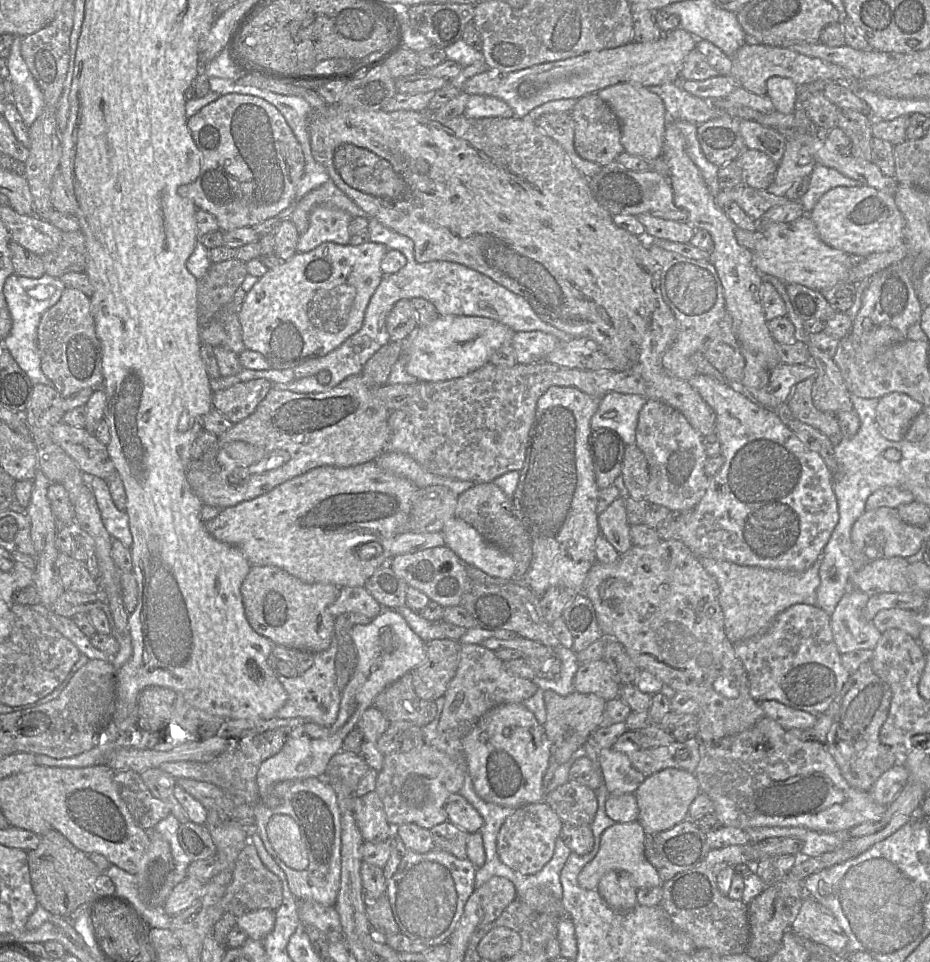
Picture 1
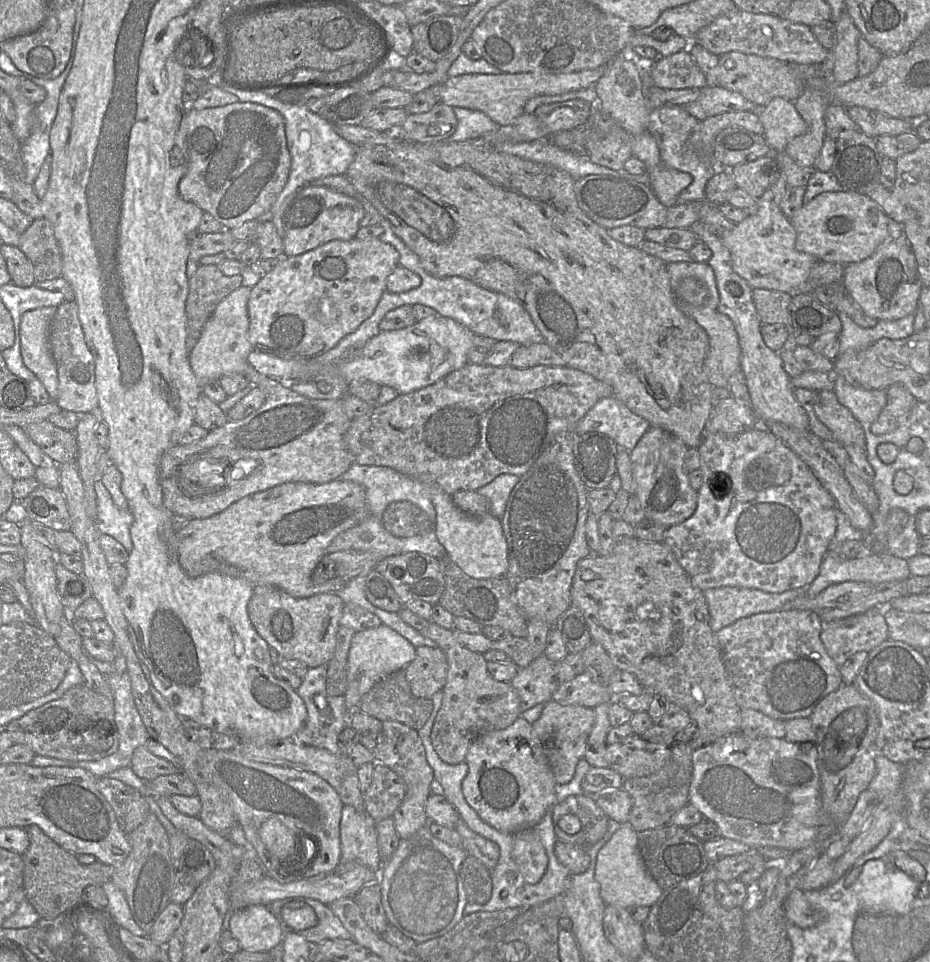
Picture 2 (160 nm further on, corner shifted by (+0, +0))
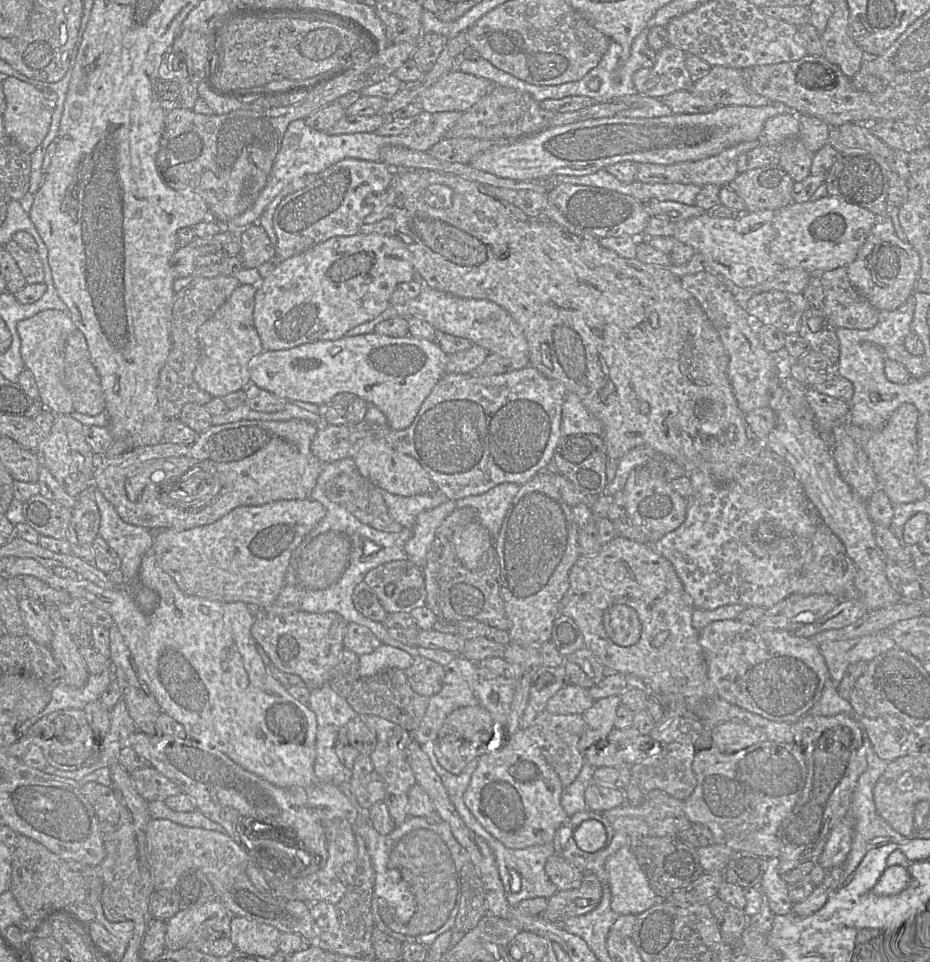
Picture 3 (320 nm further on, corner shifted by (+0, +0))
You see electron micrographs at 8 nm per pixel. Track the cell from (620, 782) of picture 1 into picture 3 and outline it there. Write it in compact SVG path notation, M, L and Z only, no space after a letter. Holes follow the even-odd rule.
M609 696L594 701L594 704L582 715L586 729L579 740L579 751L584 753L591 745L607 740L615 727L616 712L620 706L620 696Z

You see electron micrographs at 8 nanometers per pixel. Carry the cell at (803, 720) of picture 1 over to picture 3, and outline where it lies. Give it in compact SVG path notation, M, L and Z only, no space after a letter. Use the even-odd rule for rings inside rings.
M724 722L711 730L713 746L720 752L732 754L751 745L766 741L758 729L736 722Z

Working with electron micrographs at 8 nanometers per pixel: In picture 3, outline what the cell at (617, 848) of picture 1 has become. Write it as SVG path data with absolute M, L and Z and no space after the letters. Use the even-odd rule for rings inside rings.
M629 845L610 856L605 868L610 884L611 908L620 916L638 916L660 901Z

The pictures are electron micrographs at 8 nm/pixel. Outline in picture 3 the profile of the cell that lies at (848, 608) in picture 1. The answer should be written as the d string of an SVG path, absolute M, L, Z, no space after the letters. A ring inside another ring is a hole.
M889 629L855 639L827 641L819 645L830 678L836 685L842 680L849 665L858 661L870 662L894 647L895 642Z

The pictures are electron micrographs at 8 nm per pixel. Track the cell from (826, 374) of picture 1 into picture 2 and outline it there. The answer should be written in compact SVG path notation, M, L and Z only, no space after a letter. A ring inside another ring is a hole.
M834 390L818 392L814 411L832 432L834 441L842 446L864 447L865 436L859 421L837 399Z

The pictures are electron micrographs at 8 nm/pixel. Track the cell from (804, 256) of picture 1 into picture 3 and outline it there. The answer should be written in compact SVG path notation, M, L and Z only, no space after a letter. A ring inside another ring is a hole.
M776 211L749 212L741 220L714 218L707 213L675 223L673 237L692 247L705 258L705 270L724 280L743 303L742 290L753 288L774 276L780 269L770 257L769 247L775 237L773 220Z

